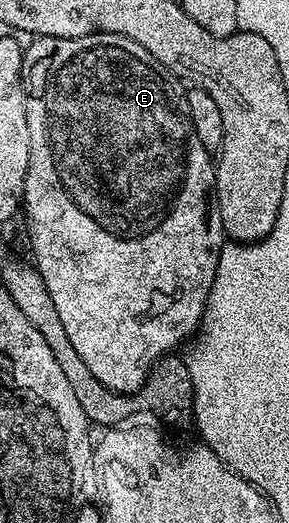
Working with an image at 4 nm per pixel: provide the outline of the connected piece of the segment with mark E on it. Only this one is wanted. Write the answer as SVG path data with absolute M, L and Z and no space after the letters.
M94 32L81 38L36 36L30 42L32 44L26 45L23 54L23 97L31 149L21 208L24 213L27 211L31 252L35 255L33 264L45 282L45 290L49 290L49 298L53 298L53 306L65 326L65 334L69 334L69 343L73 350L77 350L81 362L89 366L89 374L93 374L93 378L97 378L97 382L109 390L134 394L143 387L156 362L162 356L174 353L178 344L186 345L199 331L199 323L203 321L203 311L225 243L219 205L213 199L213 156L205 150L205 146L201 146L201 138L197 138L180 81L137 41L121 34Z

